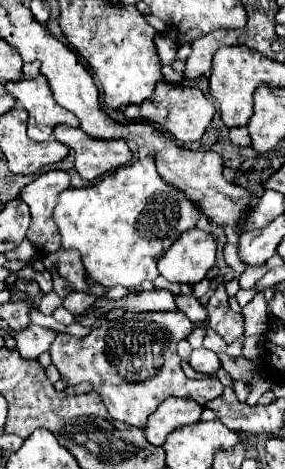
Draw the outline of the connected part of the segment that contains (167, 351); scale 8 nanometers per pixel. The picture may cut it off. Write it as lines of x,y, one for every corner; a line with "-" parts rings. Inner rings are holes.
127,312
117,320
105,320
83,340
59,333
49,354
67,384
89,382
93,386
111,418
145,428
149,414
171,396
191,398
203,406
223,394
217,378
191,380
183,374
177,342
185,340
191,330
193,324
183,312

